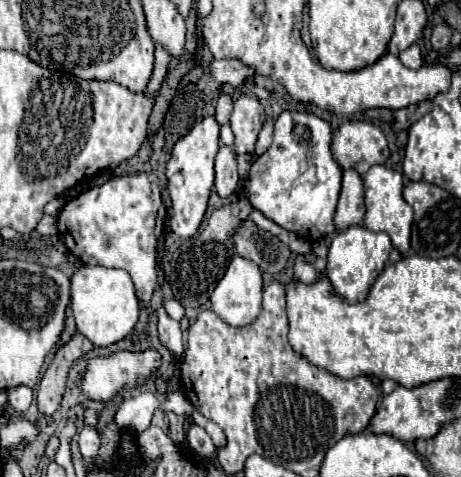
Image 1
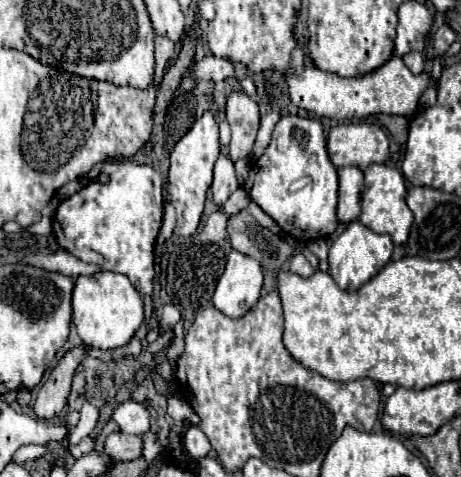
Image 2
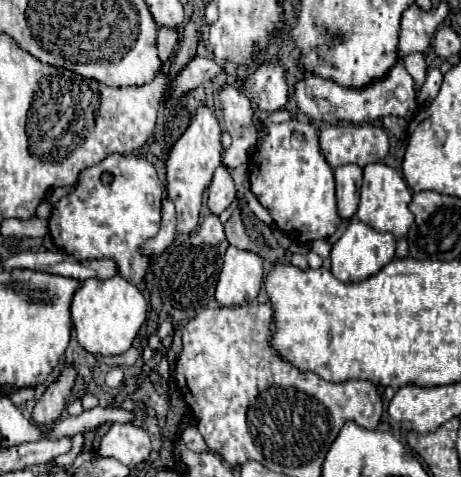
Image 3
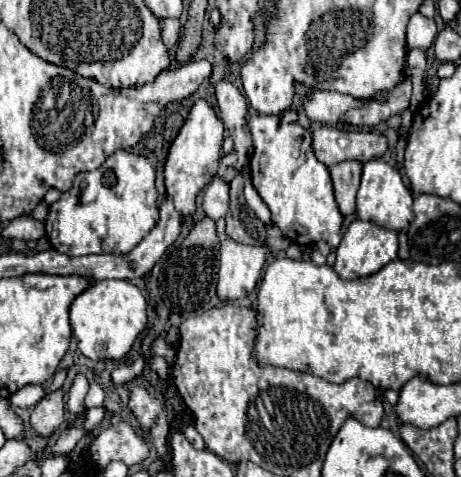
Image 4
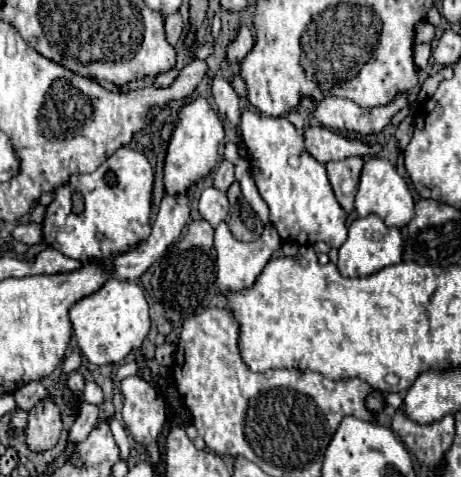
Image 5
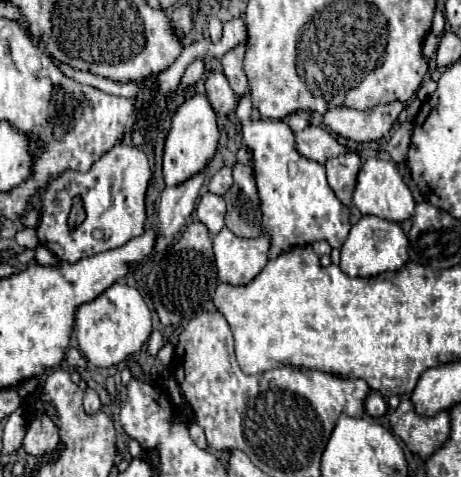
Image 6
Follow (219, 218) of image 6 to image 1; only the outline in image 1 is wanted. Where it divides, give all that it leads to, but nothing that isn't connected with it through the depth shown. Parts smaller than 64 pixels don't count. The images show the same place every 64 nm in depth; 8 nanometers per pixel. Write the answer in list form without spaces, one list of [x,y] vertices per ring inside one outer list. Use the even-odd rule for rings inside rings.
[[[220,146],[220,152],[216,156],[216,180],[214,188],[220,198],[228,198],[234,194],[238,186],[238,170],[236,170],[236,154],[230,146]]]

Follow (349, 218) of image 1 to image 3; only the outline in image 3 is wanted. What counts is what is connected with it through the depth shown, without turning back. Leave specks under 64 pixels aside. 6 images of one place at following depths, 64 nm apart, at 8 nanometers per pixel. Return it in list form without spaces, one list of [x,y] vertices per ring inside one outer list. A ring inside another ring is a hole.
[[[342,164],[334,168],[336,200],[340,218],[352,218],[358,208],[358,190],[362,184],[362,168],[358,164]]]

